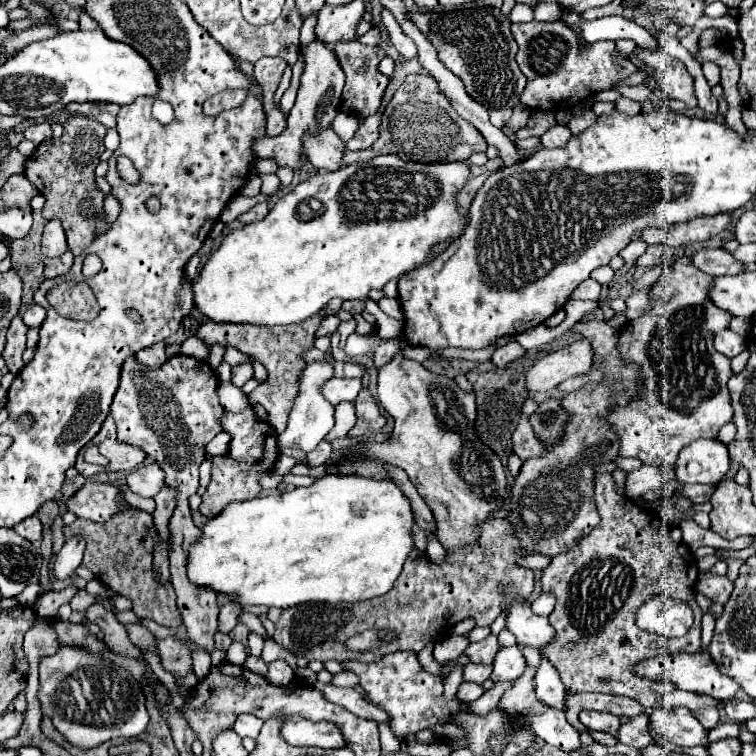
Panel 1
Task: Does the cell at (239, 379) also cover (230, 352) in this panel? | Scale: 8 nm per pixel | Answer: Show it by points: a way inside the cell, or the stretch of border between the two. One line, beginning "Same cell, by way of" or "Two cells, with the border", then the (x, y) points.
Two cells, with the border (232, 367), (237, 366), (237, 364), (251, 363)

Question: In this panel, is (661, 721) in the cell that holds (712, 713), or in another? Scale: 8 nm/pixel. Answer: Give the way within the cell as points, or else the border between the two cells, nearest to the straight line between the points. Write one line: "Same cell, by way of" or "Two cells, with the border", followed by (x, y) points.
Two cells, with the border (694, 713), (694, 715), (697, 717), (697, 720), (699, 720), (699, 722), (701, 722), (701, 724), (709, 731)

